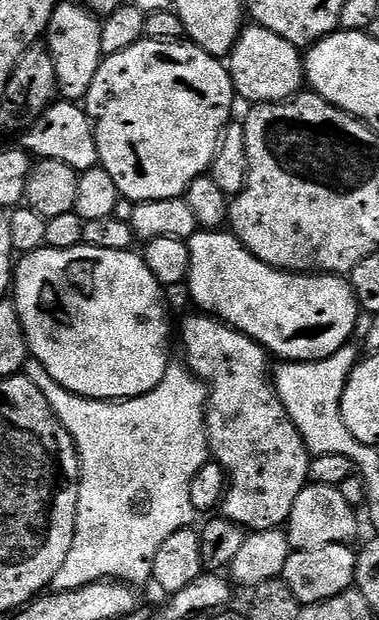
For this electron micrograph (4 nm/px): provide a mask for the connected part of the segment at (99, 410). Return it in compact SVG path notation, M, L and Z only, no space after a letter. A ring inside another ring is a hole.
M33 358L26 361L24 375L34 383L36 390L40 390L40 394L44 394L44 398L48 398L50 409L56 413L58 421L65 426L68 434L72 434L74 444L78 448L78 462L82 465L82 476L78 480L76 534L72 538L72 550L68 550L68 558L64 558L64 566L60 566L60 571L56 573L52 585L53 591L67 592L68 590L76 590L89 584L97 584L100 580L112 580L131 586L146 583L149 585L152 580L150 575L152 562L156 550L160 550L160 542L164 542L169 536L176 534L176 530L191 527L195 523L193 520L196 501L193 491L196 487L196 481L203 471L201 468L205 466L206 459L209 461L212 456L210 439L206 437L206 401L208 399L206 385L182 362L179 362L179 364L178 362L171 363L170 369L166 371L164 378L160 382L160 386L148 390L148 394L134 396L130 400L90 400L87 396L78 396L74 392L64 390L64 386L60 386L52 379L48 374L48 370L44 370L44 366L40 366L40 362Z

